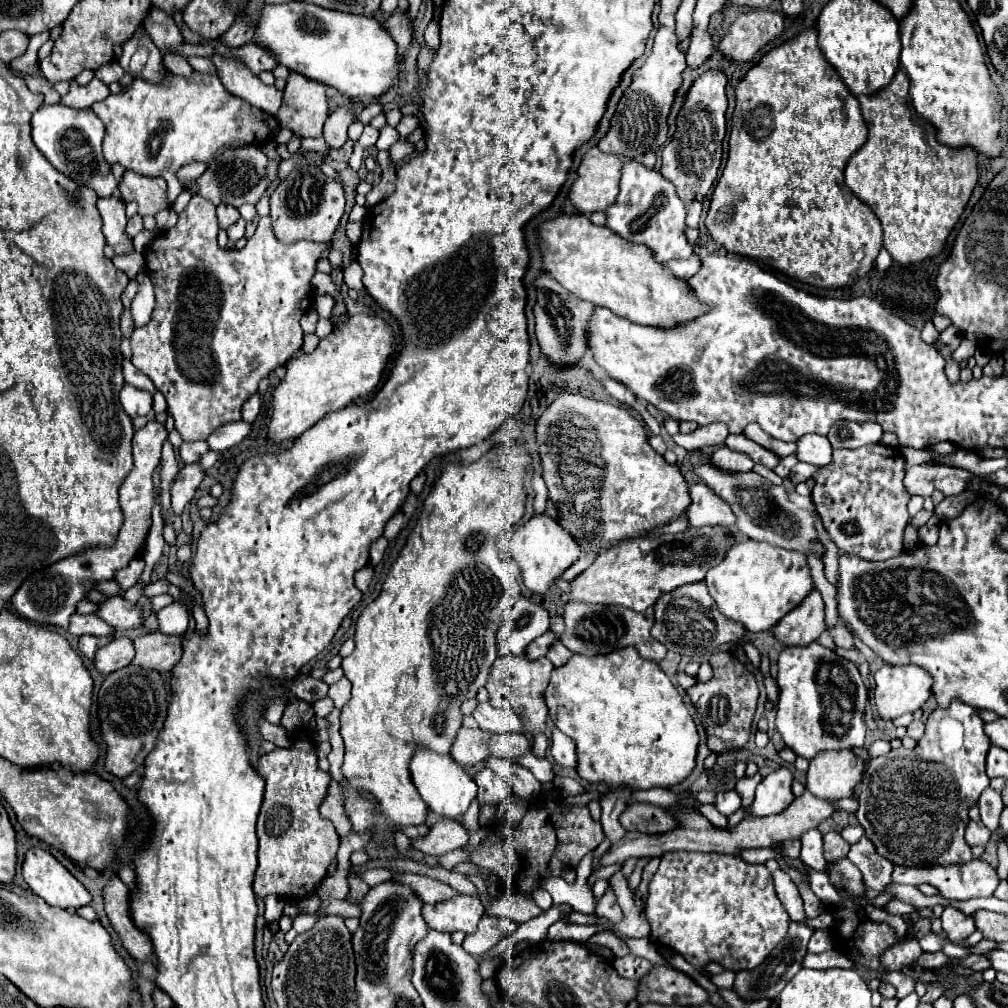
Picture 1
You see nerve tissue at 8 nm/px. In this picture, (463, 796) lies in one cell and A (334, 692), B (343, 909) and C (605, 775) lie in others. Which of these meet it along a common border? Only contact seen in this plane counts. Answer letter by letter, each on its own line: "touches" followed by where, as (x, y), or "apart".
A: apart
B: apart
C: apart

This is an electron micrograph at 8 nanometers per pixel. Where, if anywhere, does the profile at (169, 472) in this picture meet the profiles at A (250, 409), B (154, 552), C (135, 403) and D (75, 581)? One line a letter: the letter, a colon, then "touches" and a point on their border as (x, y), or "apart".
A: apart
B: touches (160, 509)
C: apart
D: touches (160, 453)

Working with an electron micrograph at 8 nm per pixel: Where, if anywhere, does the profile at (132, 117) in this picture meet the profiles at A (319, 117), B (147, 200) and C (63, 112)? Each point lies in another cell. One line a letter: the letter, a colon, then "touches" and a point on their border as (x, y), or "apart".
A: touches (278, 122)
B: touches (153, 176)
C: touches (103, 136)

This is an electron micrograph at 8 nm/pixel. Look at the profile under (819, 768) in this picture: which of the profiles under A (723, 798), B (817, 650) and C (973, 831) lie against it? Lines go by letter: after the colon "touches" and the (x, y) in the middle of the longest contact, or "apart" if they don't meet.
A: apart
B: touches (829, 750)
C: apart

